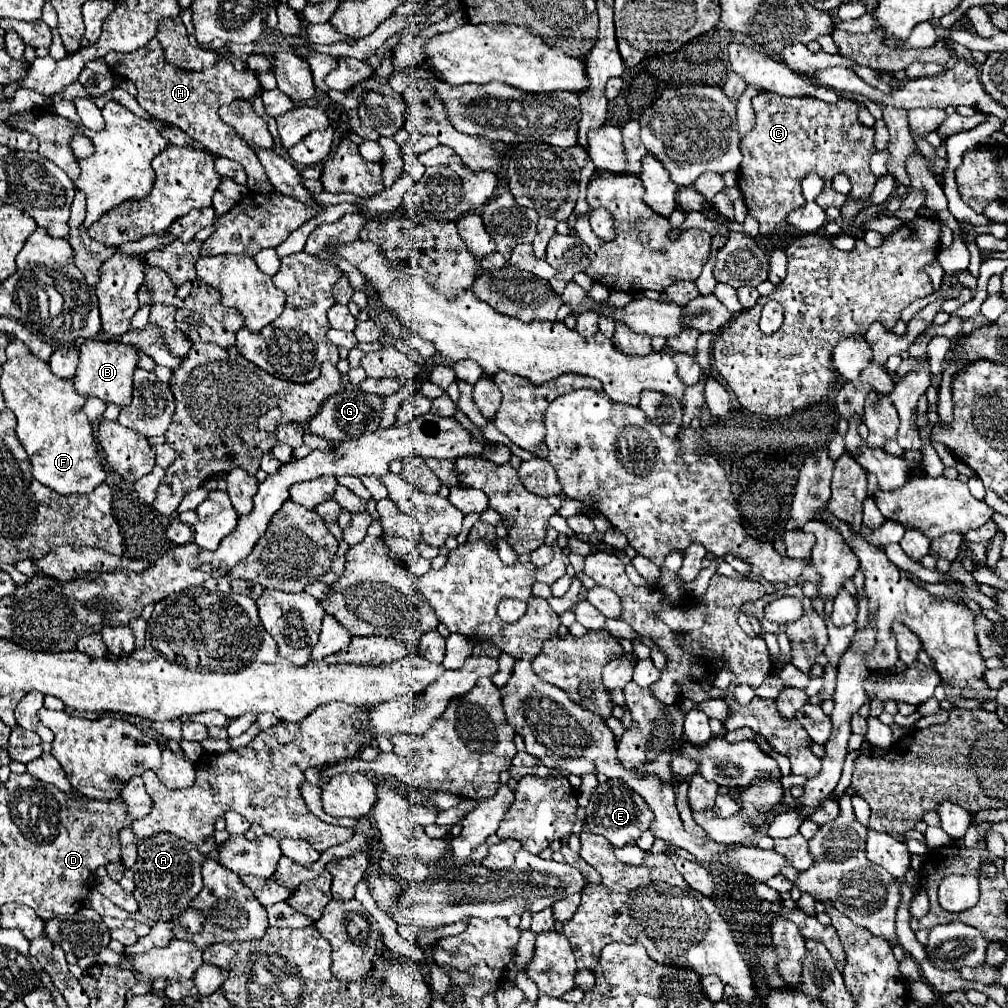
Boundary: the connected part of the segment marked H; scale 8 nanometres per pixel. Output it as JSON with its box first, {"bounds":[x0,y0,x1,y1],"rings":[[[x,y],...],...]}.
{"bounds":[105,39,273,193],"rings":[[[151,39],[145,47],[129,51],[129,53],[111,51],[105,55],[105,63],[111,69],[115,69],[115,73],[119,77],[135,83],[135,87],[139,91],[137,103],[151,117],[179,127],[181,131],[191,135],[195,141],[203,143],[207,149],[217,151],[221,157],[241,163],[247,173],[247,187],[251,191],[257,191],[257,193],[273,191],[257,155],[235,135],[235,131],[229,125],[223,125],[223,121],[217,117],[217,109],[223,103],[231,103],[237,97],[253,97],[255,95],[259,83],[257,83],[257,75],[253,71],[237,71],[231,65],[231,61],[227,61],[227,59],[219,59],[211,69],[203,69],[203,71],[185,71],[179,67],[171,67],[163,59],[163,49],[157,39]]]}

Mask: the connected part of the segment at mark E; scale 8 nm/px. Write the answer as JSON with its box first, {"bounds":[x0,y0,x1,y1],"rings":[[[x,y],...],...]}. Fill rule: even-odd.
{"bounds":[587,779,653,847],"rings":[[[607,779],[605,783],[599,783],[587,805],[589,831],[603,835],[615,847],[623,847],[625,843],[635,841],[643,831],[649,829],[651,821],[653,821],[653,813],[643,801],[643,797],[633,789],[627,789],[627,785],[623,785],[623,781],[617,779]]]}

